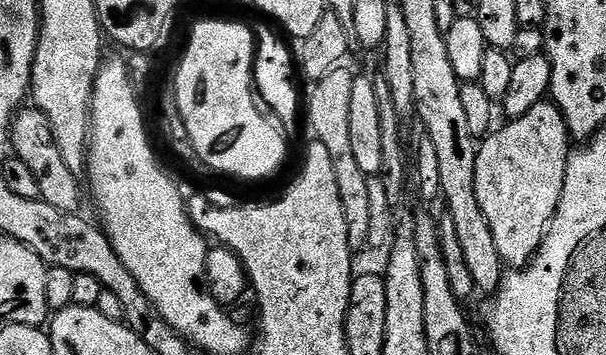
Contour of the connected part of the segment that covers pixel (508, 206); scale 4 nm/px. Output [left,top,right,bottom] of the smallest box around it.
[475,101,571,269]

